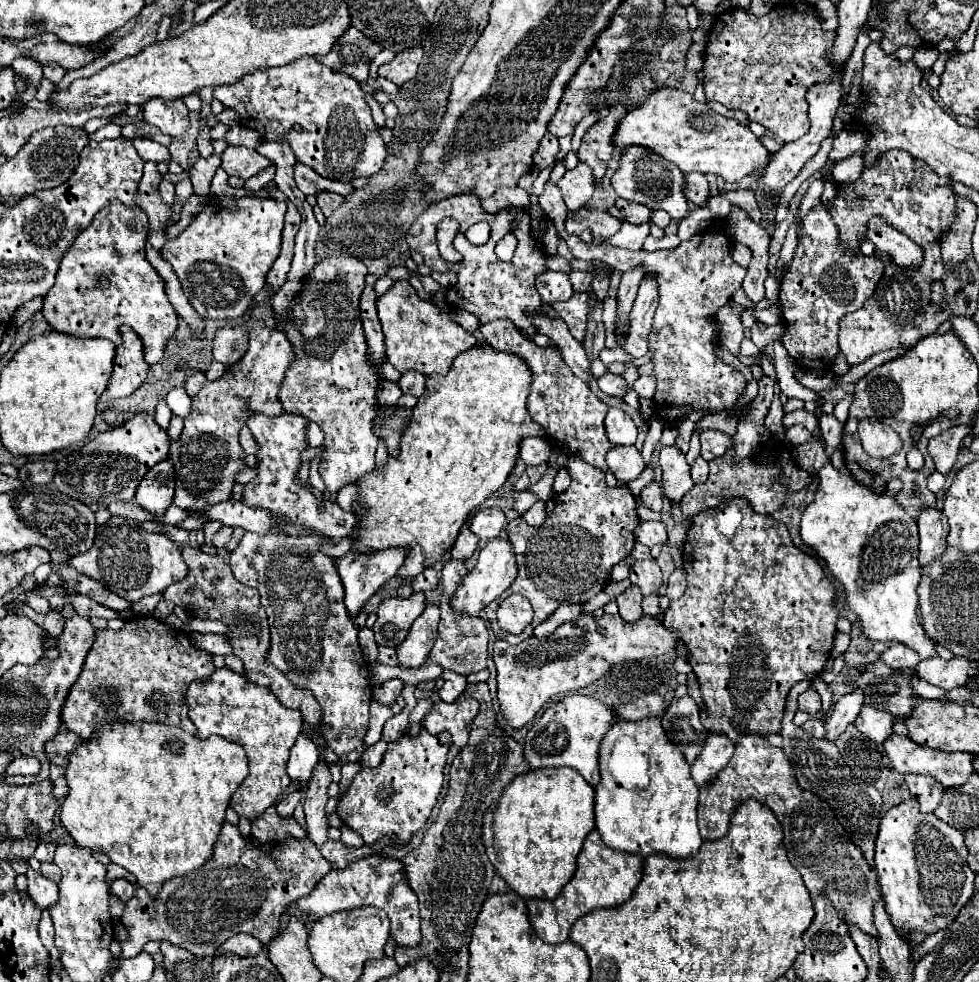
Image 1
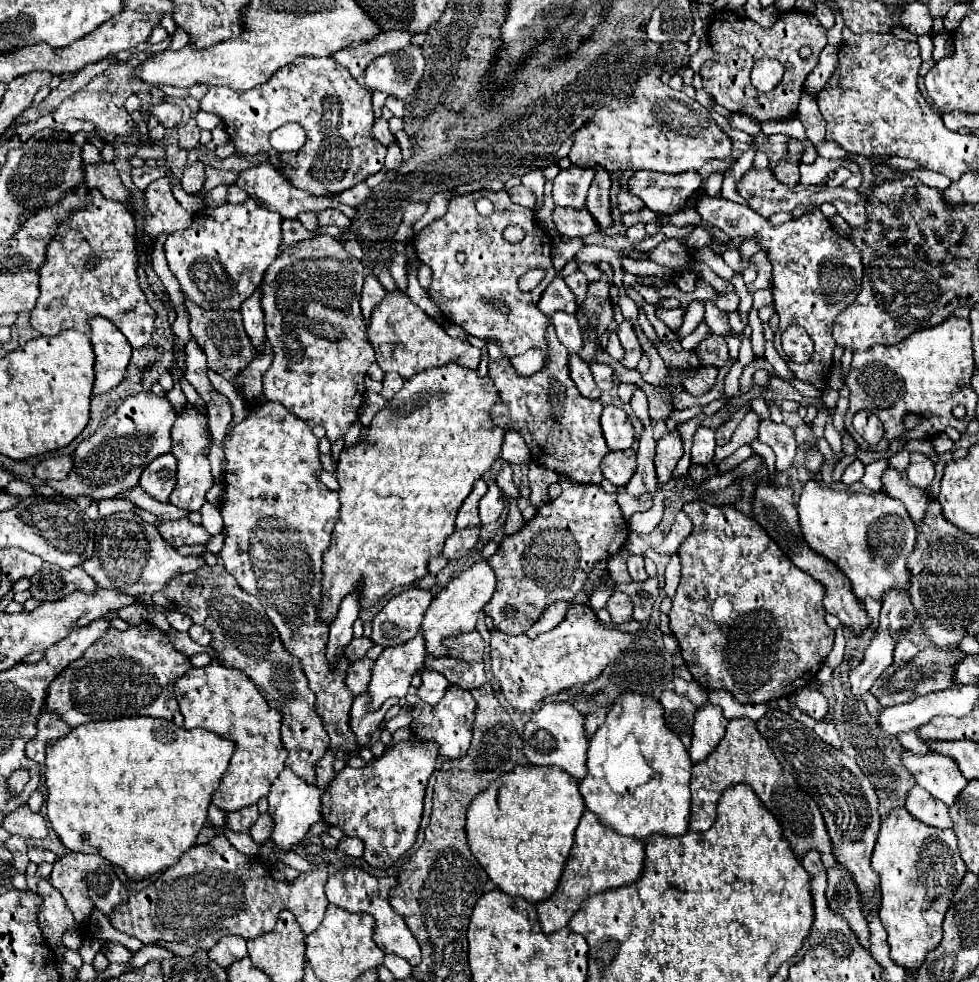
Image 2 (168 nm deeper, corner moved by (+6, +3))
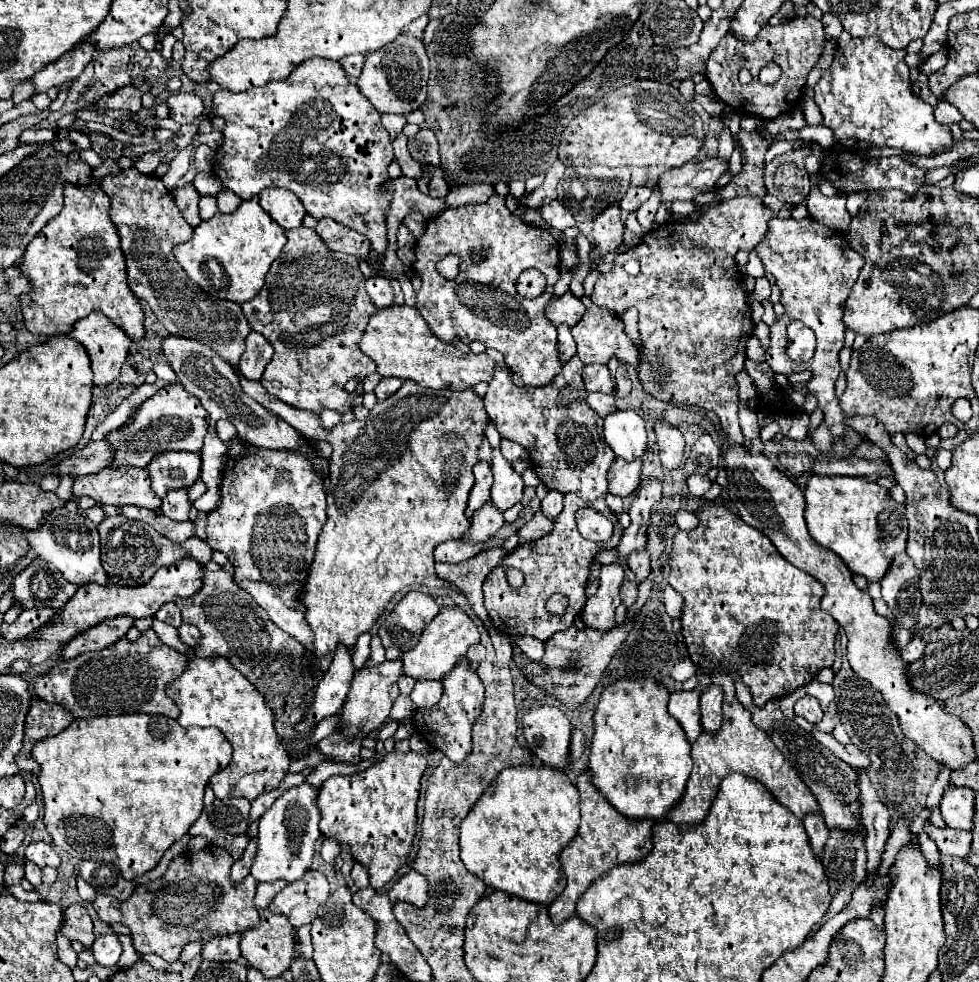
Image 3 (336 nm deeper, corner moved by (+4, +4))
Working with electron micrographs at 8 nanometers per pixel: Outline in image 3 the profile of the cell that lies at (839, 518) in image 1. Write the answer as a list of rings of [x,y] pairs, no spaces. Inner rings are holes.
[[[811,475],[805,487],[805,501],[805,519],[811,537],[837,553],[853,573],[867,577],[867,581],[881,581],[893,557],[905,551],[907,517],[903,505],[891,499],[889,489],[865,481],[865,477]]]

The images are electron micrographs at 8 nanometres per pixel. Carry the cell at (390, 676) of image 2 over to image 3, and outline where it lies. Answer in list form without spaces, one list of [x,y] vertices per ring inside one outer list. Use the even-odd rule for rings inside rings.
[[[385,661],[375,667],[363,667],[361,671],[355,673],[351,681],[351,691],[345,697],[339,717],[339,731],[345,739],[367,737],[371,731],[377,731],[389,719],[389,711],[399,695],[397,687],[399,675],[403,675],[401,661]]]

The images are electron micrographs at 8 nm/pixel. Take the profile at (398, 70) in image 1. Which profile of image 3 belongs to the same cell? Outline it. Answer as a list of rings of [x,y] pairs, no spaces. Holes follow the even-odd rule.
[[[399,35],[391,45],[365,55],[363,71],[357,79],[359,91],[371,101],[379,113],[411,113],[421,109],[427,99],[429,57],[421,39]]]

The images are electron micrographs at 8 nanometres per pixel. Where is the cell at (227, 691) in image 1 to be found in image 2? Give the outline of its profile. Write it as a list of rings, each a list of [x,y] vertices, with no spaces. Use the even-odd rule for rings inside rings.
[[[217,660],[181,676],[175,684],[175,694],[181,714],[185,716],[185,728],[211,730],[235,742],[235,754],[229,770],[221,778],[221,786],[213,794],[213,804],[229,812],[241,810],[241,806],[257,804],[259,798],[267,796],[273,780],[285,768],[287,758],[287,750],[279,736],[281,712],[269,708],[263,694],[245,674],[241,674],[241,670],[221,666]]]

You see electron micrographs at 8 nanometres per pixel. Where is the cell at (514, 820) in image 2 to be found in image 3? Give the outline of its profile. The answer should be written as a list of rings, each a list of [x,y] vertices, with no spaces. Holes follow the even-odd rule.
[[[509,767],[487,787],[461,823],[461,861],[487,887],[549,905],[565,889],[559,853],[579,827],[579,793],[569,777],[553,767]]]

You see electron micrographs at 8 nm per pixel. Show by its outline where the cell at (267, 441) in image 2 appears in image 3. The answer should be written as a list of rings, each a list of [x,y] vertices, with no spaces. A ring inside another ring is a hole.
[[[237,437],[231,439],[221,483],[221,501],[219,507],[207,515],[207,543],[215,551],[221,551],[229,557],[235,567],[235,583],[241,585],[241,589],[245,589],[267,611],[279,629],[295,637],[307,649],[313,643],[313,633],[307,627],[299,593],[313,563],[317,537],[327,521],[325,509],[327,499],[323,479],[317,477],[307,457],[303,457],[299,451],[271,451],[247,445]]]

